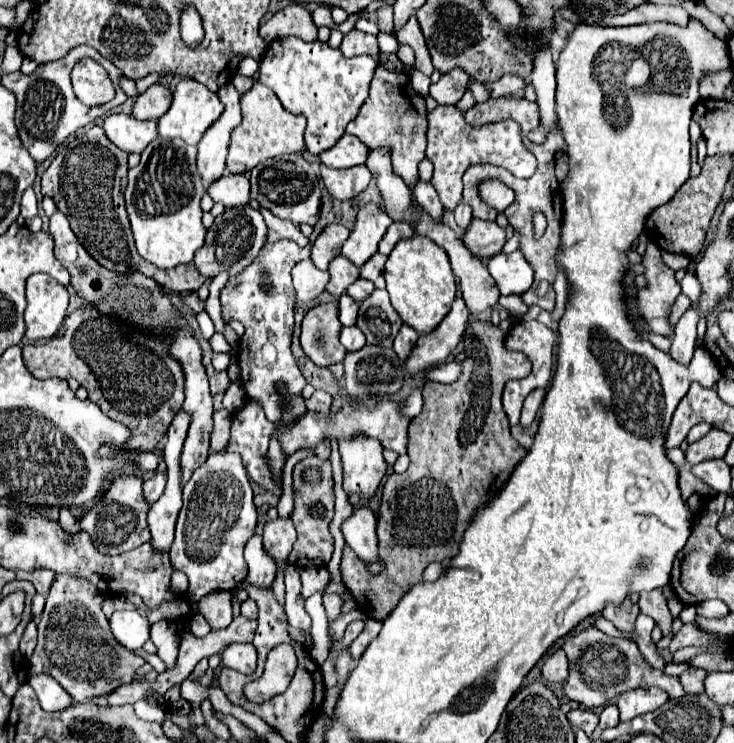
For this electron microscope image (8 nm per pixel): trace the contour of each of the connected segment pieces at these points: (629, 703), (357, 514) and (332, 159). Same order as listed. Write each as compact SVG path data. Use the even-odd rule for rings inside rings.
M637 688L621 694L617 698L617 708L621 712L621 720L633 720L635 716L641 716L645 712L653 712L659 706L663 706L669 700L665 690L659 688Z
M367 506L357 508L353 512L353 516L349 516L341 526L345 544L365 562L369 574L373 574L373 576L381 574L385 568L385 564L377 552L375 526L377 526L377 520Z
M345 134L333 148L321 152L319 158L329 168L353 168L353 166L365 164L367 146L355 136Z

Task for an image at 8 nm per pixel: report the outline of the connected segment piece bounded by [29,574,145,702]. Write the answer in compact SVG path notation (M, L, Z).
M55 574L47 594L45 610L37 624L39 642L29 658L29 672L45 672L53 676L75 702L89 702L97 696L107 696L113 688L133 682L145 658L121 648L113 640L109 618L103 614L103 594L89 580L73 578L69 574Z

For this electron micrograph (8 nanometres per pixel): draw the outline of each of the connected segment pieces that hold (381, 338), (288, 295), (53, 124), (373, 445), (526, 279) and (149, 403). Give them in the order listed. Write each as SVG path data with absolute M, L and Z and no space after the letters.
M375 290L361 306L357 326L367 336L367 344L391 348L401 328L401 318L389 302L387 290Z
M281 240L275 244L265 244L259 250L255 262L247 266L239 276L231 278L221 292L223 320L239 320L245 326L237 356L241 368L239 380L247 396L257 400L263 406L267 418L273 422L291 422L307 410L305 400L301 398L301 390L307 382L297 368L297 362L293 360L289 348L295 308L291 268L303 258L309 258L309 248L299 248L295 242Z
M77 46L73 48L67 56L63 56L61 60L49 62L49 64L41 64L33 74L25 76L23 72L11 72L7 76L3 76L3 86L7 90L11 90L17 98L17 112L15 112L15 126L19 130L19 138L23 142L23 146L29 150L31 158L41 164L45 158L51 156L51 152L63 144L73 132L77 132L79 128L83 128L85 124L93 122L95 118L107 114L111 108L123 104L127 100L125 92L119 88L119 68L115 68L113 62L109 62L109 76L111 82L115 86L115 98L103 106L85 106L81 104L71 88L71 70L77 64L77 60L81 58L93 58L97 56L97 52L91 46Z
M355 436L341 440L339 452L343 460L343 490L347 490L347 494L359 494L365 502L371 500L387 470L381 442Z
M519 250L511 254L495 254L489 260L489 274L493 276L503 296L509 296L509 294L521 296L533 284L533 268L521 256Z
M87 306L81 308L73 314L69 314L63 322L63 326L57 330L57 334L45 342L45 344L31 344L23 346L23 360L29 368L29 372L41 380L45 378L75 378L87 392L89 400L95 402L109 418L125 424L131 428L133 436L129 440L129 448L137 450L153 450L159 440L167 434L167 428L181 410L183 404L183 372L177 360L173 360L167 354L167 344L163 340L145 336L145 334L135 334L131 326L127 326L121 320L111 320L109 316L103 316L97 312L97 308Z

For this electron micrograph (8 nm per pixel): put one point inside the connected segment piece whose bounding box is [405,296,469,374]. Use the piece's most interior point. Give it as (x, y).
(431, 349)

